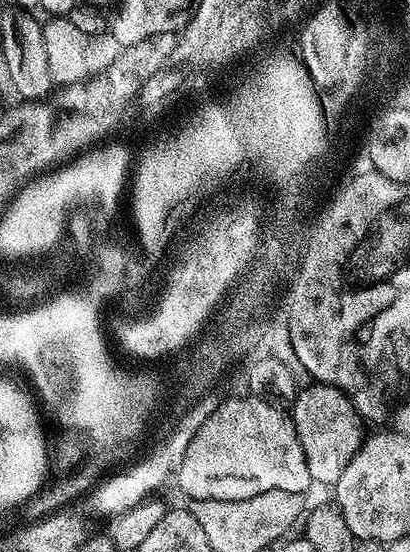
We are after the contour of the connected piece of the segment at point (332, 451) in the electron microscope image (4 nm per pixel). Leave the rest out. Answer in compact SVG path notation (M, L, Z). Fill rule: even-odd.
M318 382L308 383L308 388L298 393L293 407L289 412L289 419L295 426L295 433L301 442L301 450L309 468L309 474L316 485L327 484L334 486L337 478L341 478L345 466L357 454L365 439L365 431L359 423L361 417L355 411L346 392L328 384Z

